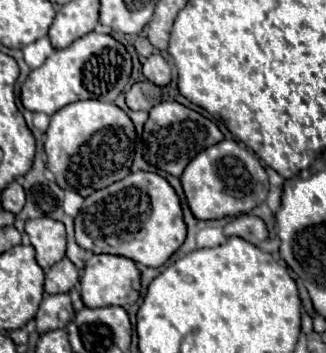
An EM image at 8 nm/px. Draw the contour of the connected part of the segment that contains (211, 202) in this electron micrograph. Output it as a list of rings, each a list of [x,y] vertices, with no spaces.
[[[224,139],[198,153],[180,177],[188,207],[196,219],[222,219],[228,215],[250,213],[268,195],[268,175],[254,153],[240,147],[234,139]]]

